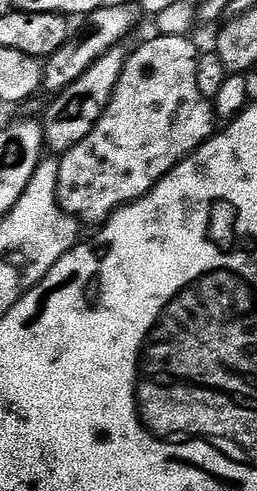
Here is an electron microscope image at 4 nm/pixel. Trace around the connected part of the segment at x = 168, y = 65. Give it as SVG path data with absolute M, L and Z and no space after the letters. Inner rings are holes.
M158 34L152 37L128 55L125 70L97 126L93 126L91 133L81 138L77 146L62 153L59 160L59 204L84 225L102 225L119 208L149 194L169 170L176 168L188 154L196 152L216 131L217 117L212 101L197 90L197 62L201 52L195 49L194 39Z

